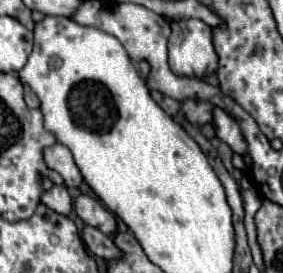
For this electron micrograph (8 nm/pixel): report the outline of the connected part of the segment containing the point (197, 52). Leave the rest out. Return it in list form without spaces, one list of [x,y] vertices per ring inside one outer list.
[[[197,20],[171,22],[169,66],[179,76],[203,78],[217,70],[219,56],[213,48],[213,30]]]

